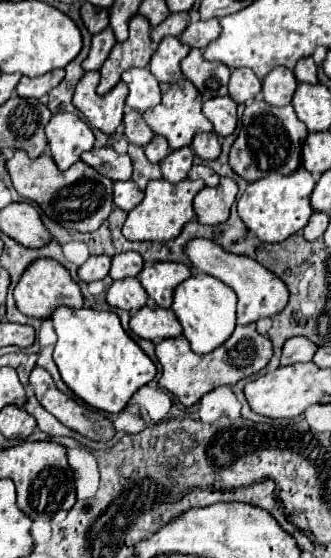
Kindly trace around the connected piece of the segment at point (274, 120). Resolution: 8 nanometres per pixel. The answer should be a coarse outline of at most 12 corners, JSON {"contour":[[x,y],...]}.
{"contour":[[246,106],[230,168],[248,182],[300,166],[292,106]]}

